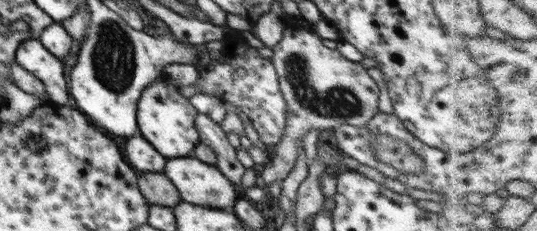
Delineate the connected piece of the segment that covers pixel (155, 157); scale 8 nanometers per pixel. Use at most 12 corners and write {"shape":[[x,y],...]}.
{"shape":[[141,135],[123,140],[138,172],[164,172],[166,157]]}

